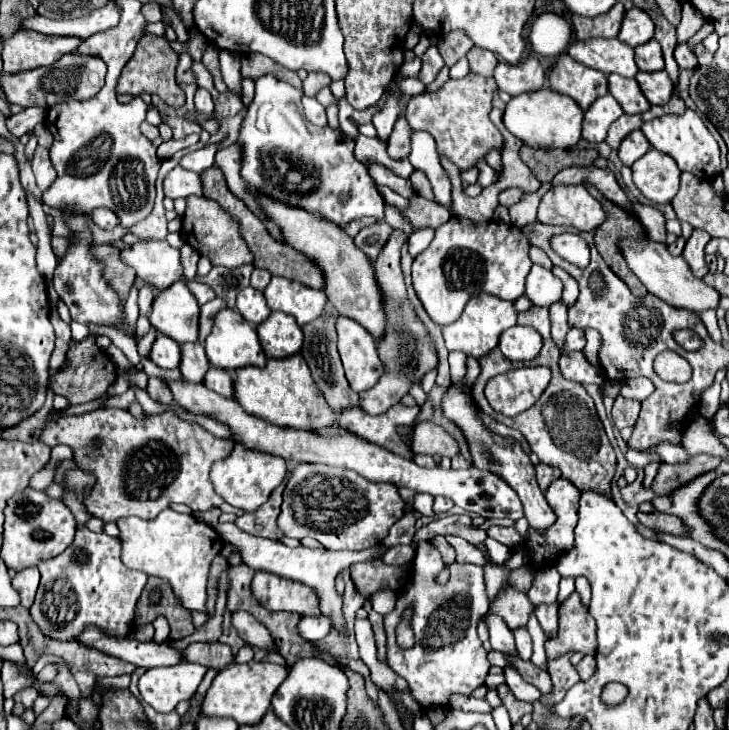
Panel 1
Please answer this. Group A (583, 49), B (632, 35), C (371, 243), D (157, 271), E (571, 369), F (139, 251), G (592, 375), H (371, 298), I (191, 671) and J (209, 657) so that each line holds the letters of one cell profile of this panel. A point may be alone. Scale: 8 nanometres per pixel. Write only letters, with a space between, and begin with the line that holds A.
A
B
C
D F
E G
H
I
J

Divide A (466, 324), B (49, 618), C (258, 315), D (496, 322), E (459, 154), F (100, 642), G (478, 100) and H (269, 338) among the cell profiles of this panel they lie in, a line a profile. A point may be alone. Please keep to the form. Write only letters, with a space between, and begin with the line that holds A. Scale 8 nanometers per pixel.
A D
B
C
E G
F
H

